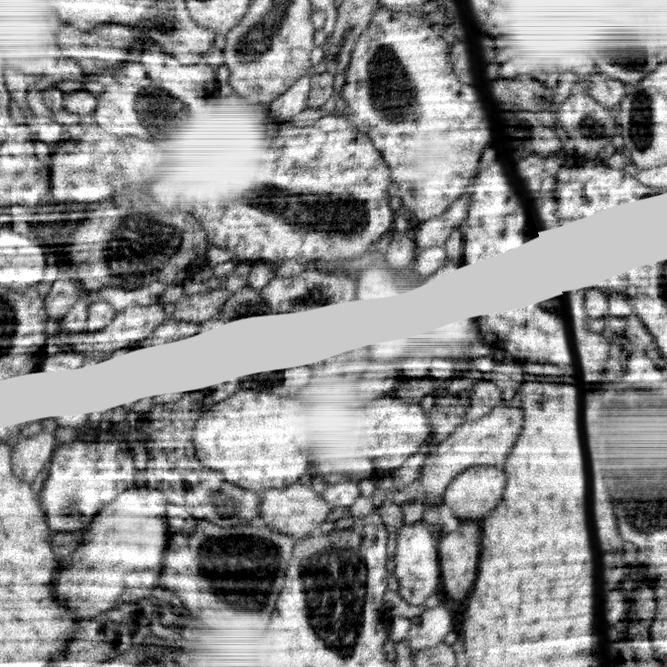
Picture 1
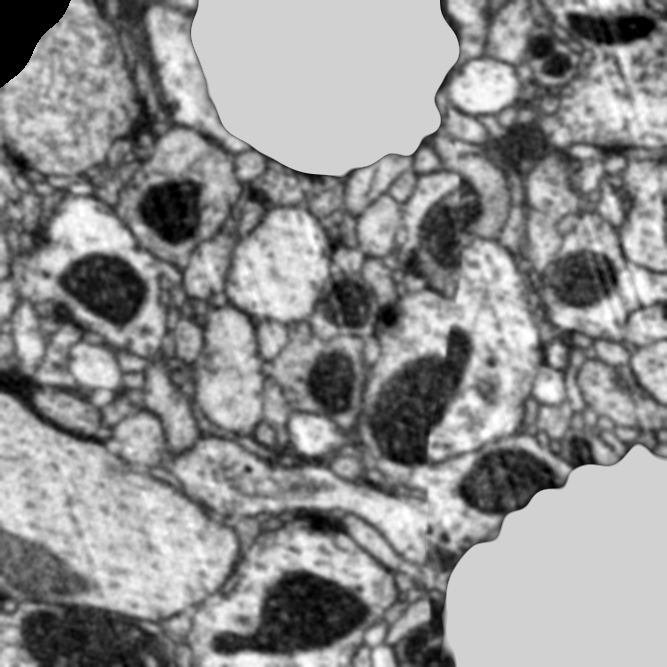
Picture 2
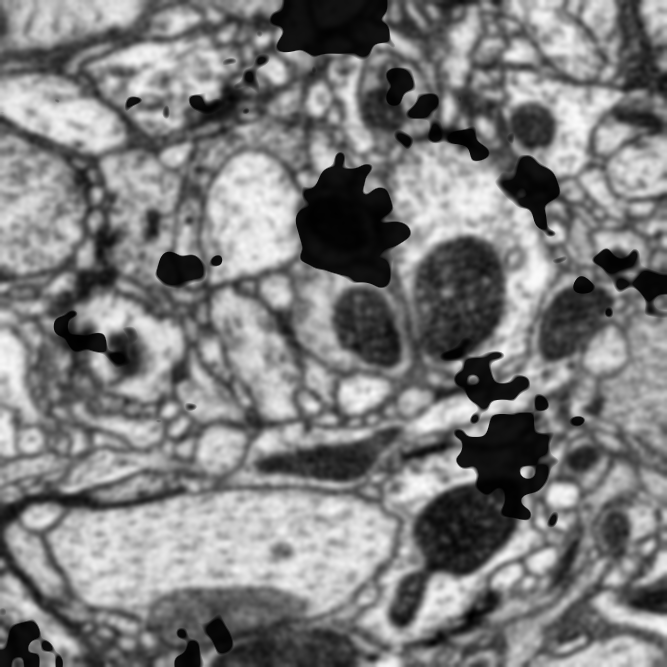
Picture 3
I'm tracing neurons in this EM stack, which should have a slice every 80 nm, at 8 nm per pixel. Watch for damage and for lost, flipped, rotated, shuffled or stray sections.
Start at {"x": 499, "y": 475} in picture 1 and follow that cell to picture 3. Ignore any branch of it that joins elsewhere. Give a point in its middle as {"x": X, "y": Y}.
{"x": 220, "y": 448}

